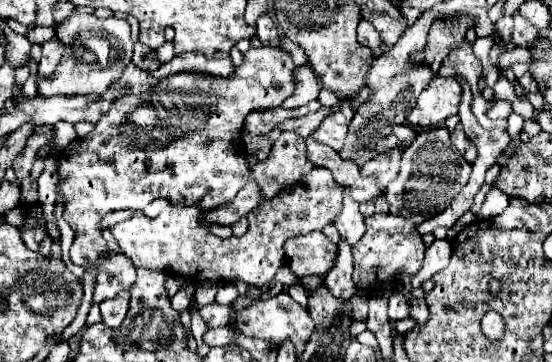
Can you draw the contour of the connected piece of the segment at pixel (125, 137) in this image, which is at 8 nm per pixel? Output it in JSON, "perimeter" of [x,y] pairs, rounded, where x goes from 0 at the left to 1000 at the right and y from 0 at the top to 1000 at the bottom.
{"perimeter":[[[455,133],[444,149],[437,182],[411,215],[371,215],[371,260],[364,249],[346,254],[339,271],[281,271],[281,254],[255,265],[219,265],[201,287],[201,304],[172,343],[172,354],[154,376],[132,387],[118,414],[107,420],[107,514],[121,547],[114,602],[136,635],[136,669],[129,680],[129,718],[143,735],[176,729],[176,785],[168,812],[168,840],[183,840],[212,818],[212,807],[234,801],[245,773],[245,735],[223,702],[201,702],[197,718],[183,718],[183,696],[194,691],[190,663],[183,657],[179,608],[201,580],[255,580],[284,547],[303,547],[310,564],[328,569],[361,569],[368,580],[393,575],[447,508],[464,503],[471,519],[475,555],[489,555],[507,533],[534,514],[549,481],[567,470],[567,453],[553,436],[553,392],[545,376],[527,365],[509,365],[495,398],[487,442],[466,450],[455,464],[447,453],[447,420],[429,387],[437,387],[437,359],[455,298],[495,304],[531,254],[531,160],[520,138],[509,133]]]}

